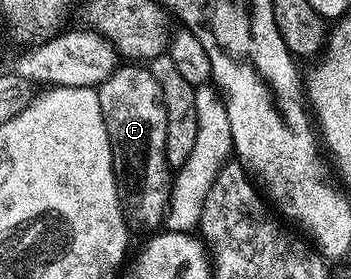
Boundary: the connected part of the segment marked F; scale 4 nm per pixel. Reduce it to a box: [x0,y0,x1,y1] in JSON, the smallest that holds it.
[98,63,173,231]

